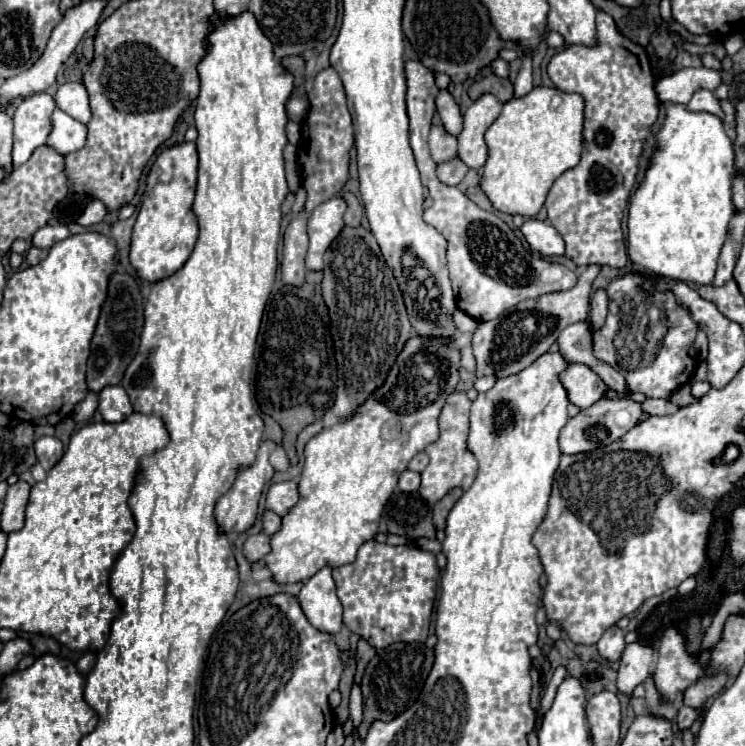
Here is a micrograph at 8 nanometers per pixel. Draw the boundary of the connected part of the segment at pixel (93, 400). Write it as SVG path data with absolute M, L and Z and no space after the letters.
M89 390L89 392L87 392L87 398L85 398L85 400L75 408L75 412L73 412L75 422L87 422L87 420L93 416L95 408L97 408L97 394L95 394L93 390Z

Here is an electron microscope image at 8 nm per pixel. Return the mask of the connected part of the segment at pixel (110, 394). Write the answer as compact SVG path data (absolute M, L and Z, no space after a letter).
M121 384L105 386L99 392L99 412L105 422L121 422L133 412L129 396Z

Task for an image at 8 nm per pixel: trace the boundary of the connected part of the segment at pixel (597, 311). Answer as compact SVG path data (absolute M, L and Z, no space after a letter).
M597 290L591 298L591 318L589 318L593 330L599 330L605 324L605 318L607 318L607 294L605 290Z

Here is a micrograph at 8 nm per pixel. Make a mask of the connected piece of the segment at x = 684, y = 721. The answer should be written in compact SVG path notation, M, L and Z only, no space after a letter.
M681 706L679 714L677 714L677 726L679 726L679 730L687 730L697 716L699 716L697 710L693 710L689 706Z

